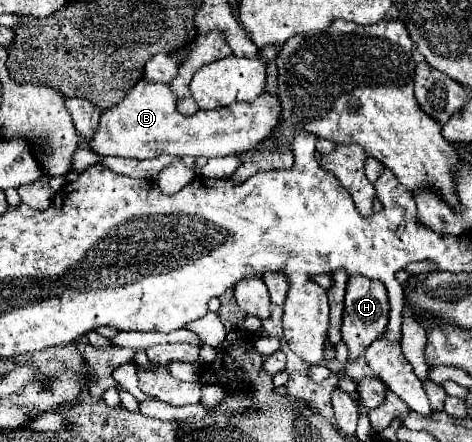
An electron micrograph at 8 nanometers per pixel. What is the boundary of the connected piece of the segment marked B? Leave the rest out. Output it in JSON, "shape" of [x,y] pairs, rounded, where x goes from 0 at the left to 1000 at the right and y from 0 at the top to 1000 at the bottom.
{"shape":[[[299,179],[269,206],[261,229],[244,242],[218,247],[210,287],[189,319],[193,342],[206,351],[239,355],[481,355],[511,351],[540,337],[553,319],[570,314],[595,278],[595,229],[587,215],[553,210],[536,233],[489,233],[456,251],[417,251],[413,260],[383,260],[371,242],[375,219],[345,201],[320,201],[320,188]]]}

